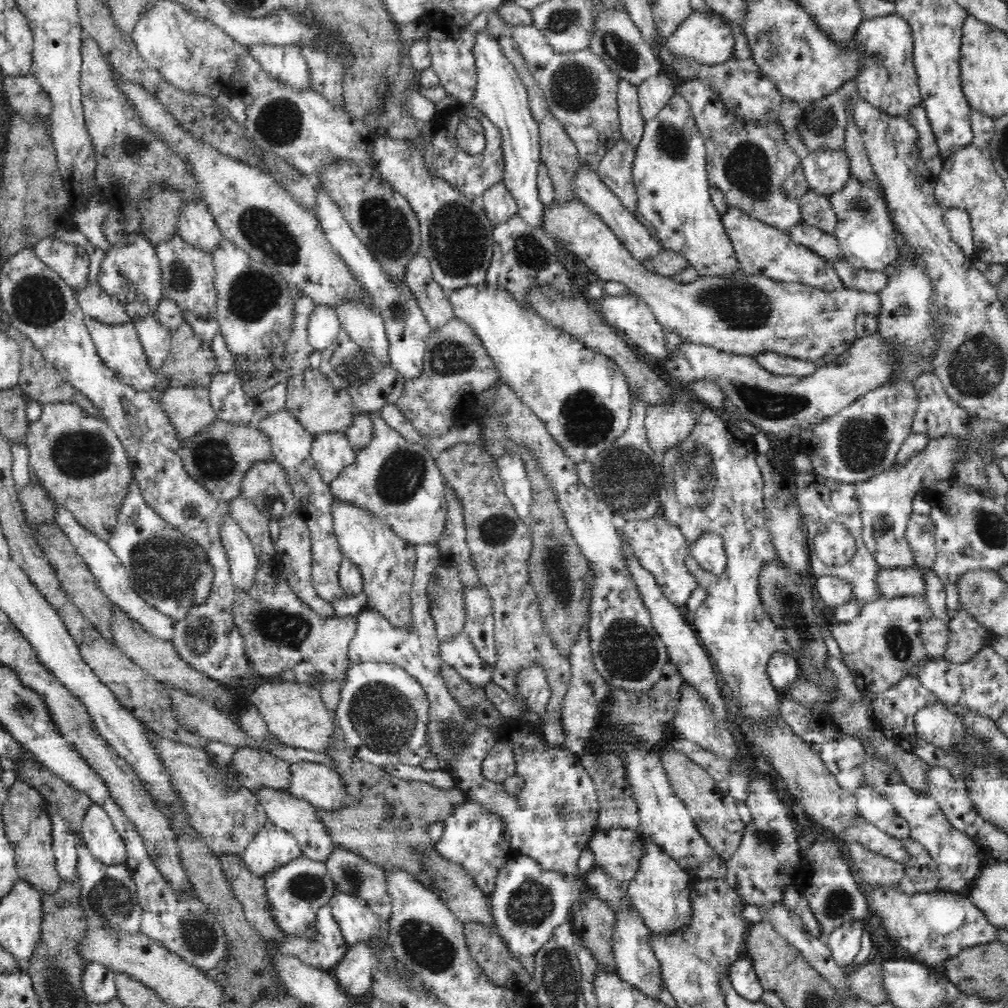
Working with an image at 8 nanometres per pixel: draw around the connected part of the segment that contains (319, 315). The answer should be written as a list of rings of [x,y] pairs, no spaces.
[[[315,305],[308,319],[307,335],[310,346],[324,350],[335,343],[341,331],[341,322],[332,307]]]

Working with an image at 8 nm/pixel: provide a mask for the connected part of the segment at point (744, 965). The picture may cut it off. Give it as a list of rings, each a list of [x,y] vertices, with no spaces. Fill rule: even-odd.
[[[744,954],[742,958],[736,960],[729,968],[729,972],[732,987],[739,996],[750,1002],[760,1000],[764,989],[762,989],[758,975],[756,975],[753,960],[749,956]]]

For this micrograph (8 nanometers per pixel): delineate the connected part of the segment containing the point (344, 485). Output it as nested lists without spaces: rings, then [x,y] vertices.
[[[380,411],[368,414],[373,420],[373,440],[357,452],[354,462],[331,482],[331,492],[336,501],[356,505],[366,509],[372,516],[383,520],[400,538],[410,544],[437,544],[440,540],[447,518],[445,502],[446,487],[441,470],[436,466],[435,458],[430,456],[427,448],[418,442],[408,442],[400,437],[396,430],[390,429],[380,416]]]

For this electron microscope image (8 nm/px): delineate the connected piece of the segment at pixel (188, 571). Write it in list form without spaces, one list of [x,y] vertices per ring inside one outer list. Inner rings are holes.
[[[133,478],[128,493],[118,524],[107,543],[127,570],[134,591],[156,610],[178,622],[191,606],[202,604],[210,594],[214,571],[208,555],[199,544],[162,520],[146,505]]]

